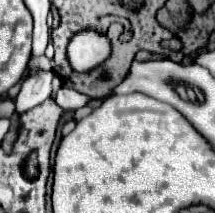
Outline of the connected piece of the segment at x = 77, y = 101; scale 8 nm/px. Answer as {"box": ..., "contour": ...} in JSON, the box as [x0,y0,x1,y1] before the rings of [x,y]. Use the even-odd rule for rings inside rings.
{"box":[67,91,85,111],"contour":[[[67,91],[67,111],[75,111],[85,105],[85,95],[77,91]]]}

